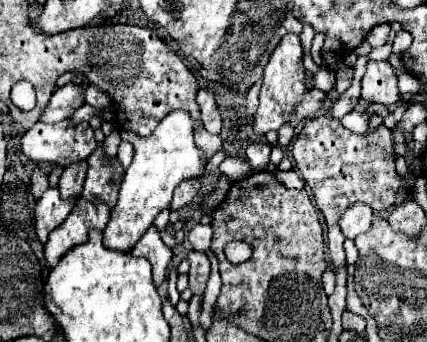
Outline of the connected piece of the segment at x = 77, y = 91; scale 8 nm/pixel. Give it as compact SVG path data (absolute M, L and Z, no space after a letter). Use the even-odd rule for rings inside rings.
M65 85L65 87L59 87L49 105L45 107L43 115L39 121L43 123L59 123L63 119L67 119L75 109L79 109L81 105L85 103L85 89L81 85Z

